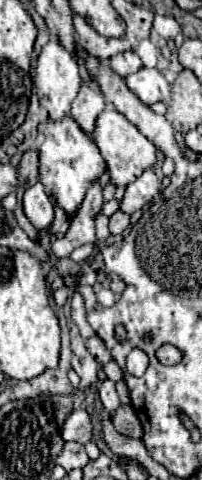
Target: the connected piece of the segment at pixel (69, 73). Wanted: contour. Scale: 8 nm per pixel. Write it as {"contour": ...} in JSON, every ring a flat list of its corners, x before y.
{"contour":[[50,40,36,60,35,71,33,84,40,104,48,110,48,116,52,120,60,120,64,114,70,112,70,104,78,94,82,82,78,62,74,60,74,56,70,56,70,52,66,52,66,48,62,48,62,44,58,44,58,40]]}

